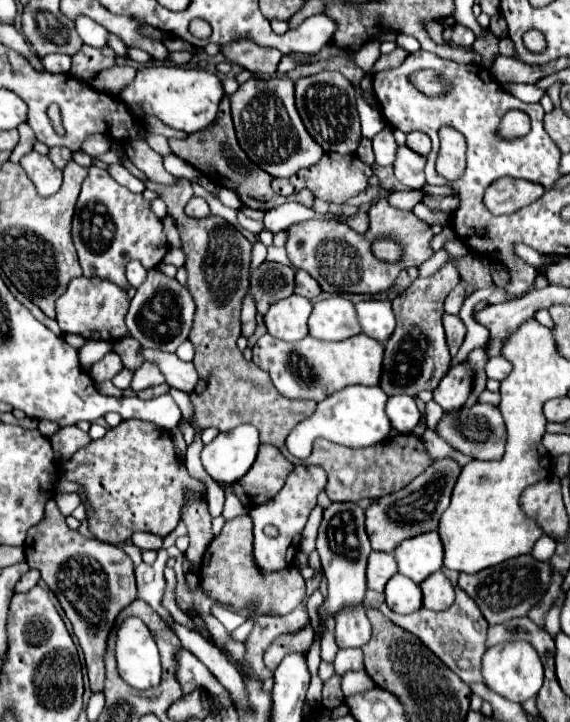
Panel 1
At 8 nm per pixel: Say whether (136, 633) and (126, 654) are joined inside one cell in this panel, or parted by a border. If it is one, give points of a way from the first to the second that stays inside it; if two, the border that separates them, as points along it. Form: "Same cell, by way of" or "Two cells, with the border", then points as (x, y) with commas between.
Same cell, by way of (127, 644)

